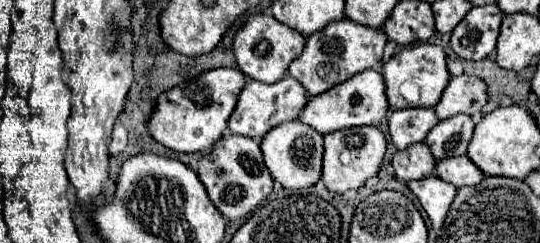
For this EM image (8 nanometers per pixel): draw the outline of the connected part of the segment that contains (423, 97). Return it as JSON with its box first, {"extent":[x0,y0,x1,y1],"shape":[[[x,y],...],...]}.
{"extent":[382,44,450,110],"shape":[[[414,44],[396,52],[388,62],[384,62],[382,76],[390,110],[418,106],[432,108],[434,102],[438,102],[438,94],[442,94],[442,86],[446,86],[446,82],[450,80],[450,74],[446,70],[446,54],[440,46],[434,44]]]}

